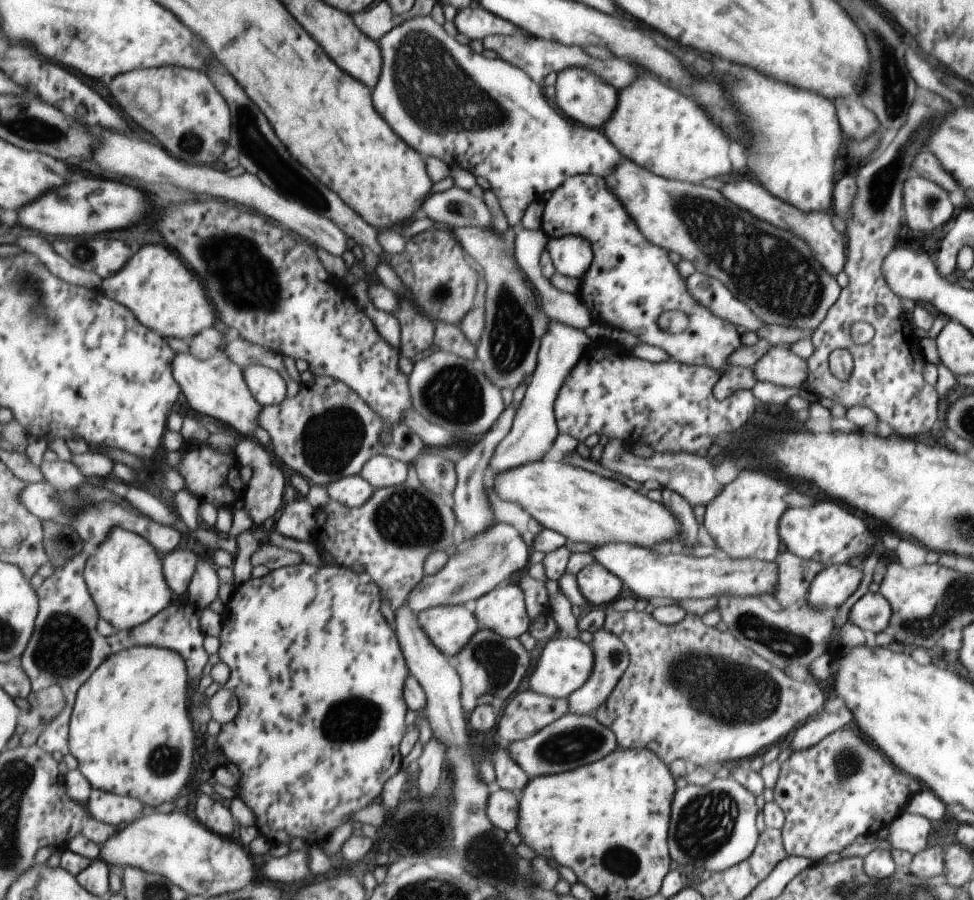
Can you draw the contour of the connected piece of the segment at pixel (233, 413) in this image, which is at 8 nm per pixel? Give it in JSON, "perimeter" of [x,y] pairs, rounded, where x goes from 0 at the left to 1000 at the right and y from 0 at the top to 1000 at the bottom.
{"perimeter":[[[197,391],[183,393],[183,398],[179,400],[179,413],[183,424],[187,427],[188,437],[195,451],[201,458],[205,458],[214,466],[222,466],[226,471],[233,471],[251,486],[260,486],[263,476],[268,473],[272,452],[260,438],[260,432],[253,422],[252,410],[235,394],[203,400]]]}

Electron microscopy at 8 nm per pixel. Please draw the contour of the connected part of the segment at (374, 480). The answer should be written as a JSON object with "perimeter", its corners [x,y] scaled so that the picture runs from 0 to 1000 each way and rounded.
{"perimeter":[[[390,503],[375,514],[370,527],[386,543],[391,543],[417,536],[419,520],[416,513]]]}

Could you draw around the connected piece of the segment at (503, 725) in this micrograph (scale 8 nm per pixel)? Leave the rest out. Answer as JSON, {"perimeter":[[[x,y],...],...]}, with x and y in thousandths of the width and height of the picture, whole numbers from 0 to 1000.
{"perimeter":[[[543,764],[532,769],[530,773],[524,778],[520,787],[517,787],[515,798],[513,798],[513,802],[511,802],[510,817],[513,822],[518,826],[538,822],[582,793],[582,777],[561,773]]]}

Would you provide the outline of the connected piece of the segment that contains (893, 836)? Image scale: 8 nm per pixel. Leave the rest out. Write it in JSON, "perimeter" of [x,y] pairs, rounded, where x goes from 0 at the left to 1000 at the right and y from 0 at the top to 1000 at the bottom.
{"perimeter":[[[928,900],[912,916],[912,931],[915,943],[943,949],[953,940],[953,929],[957,920],[956,911],[945,904],[934,904]]]}

